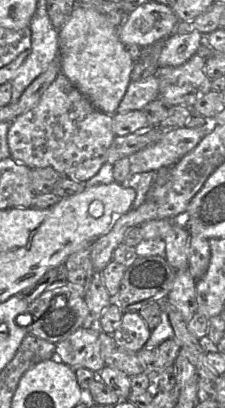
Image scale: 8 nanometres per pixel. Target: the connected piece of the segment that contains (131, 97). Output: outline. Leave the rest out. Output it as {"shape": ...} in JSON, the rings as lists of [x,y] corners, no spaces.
{"shape":[[[156,74],[140,81],[131,81],[121,100],[117,112],[124,114],[142,110],[148,103],[159,97],[159,80]]]}

